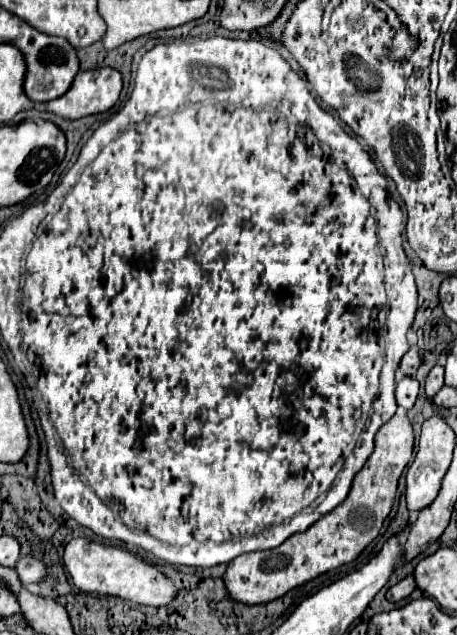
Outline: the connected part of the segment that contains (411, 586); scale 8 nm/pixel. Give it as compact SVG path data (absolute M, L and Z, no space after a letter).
M408 575L408 577L404 577L402 581L398 581L396 585L392 585L392 587L388 589L386 599L388 599L388 601L392 601L392 603L398 603L398 601L402 601L404 597L408 597L414 589L416 589L414 577L412 577L412 575Z

